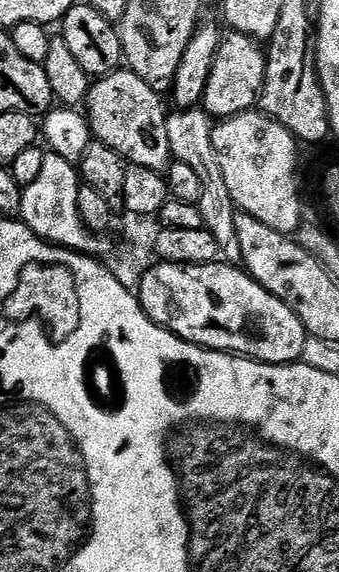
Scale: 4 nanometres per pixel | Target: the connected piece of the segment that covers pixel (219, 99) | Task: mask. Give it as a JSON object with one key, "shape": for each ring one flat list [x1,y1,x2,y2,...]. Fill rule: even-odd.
{"shape":[[227,30,220,41,216,61,212,61,212,77,208,77,208,89,204,89,201,106,214,121,231,119,233,115,253,111,259,106,265,76,265,50,248,36]]}

